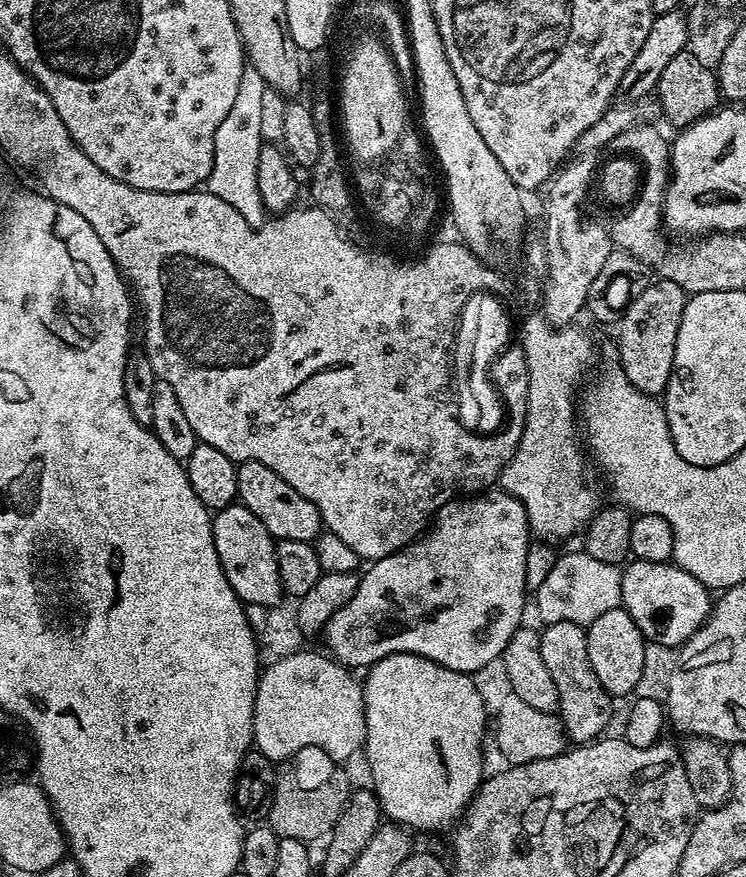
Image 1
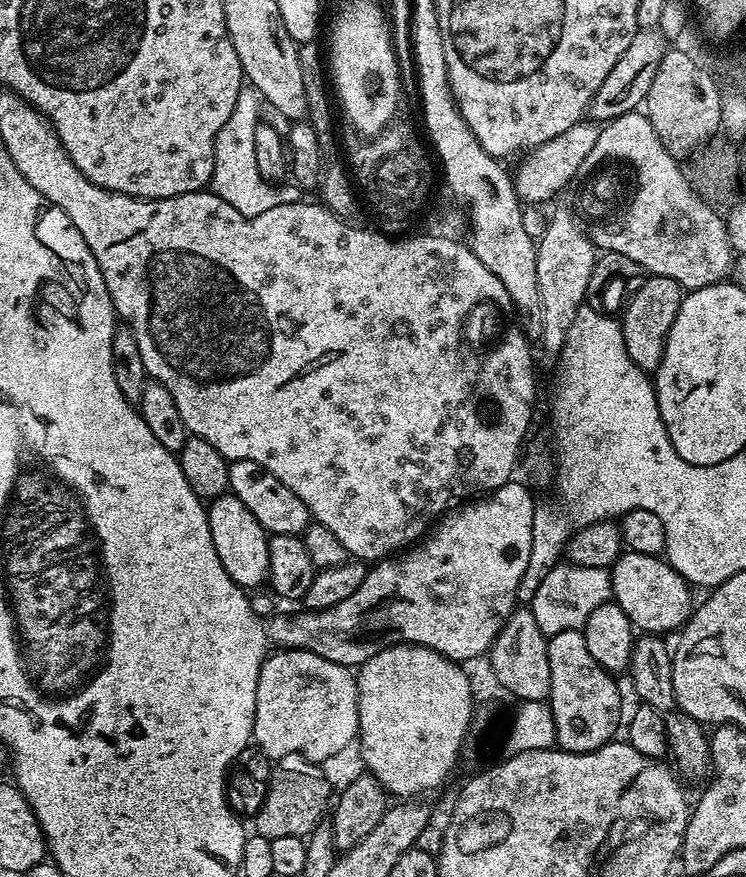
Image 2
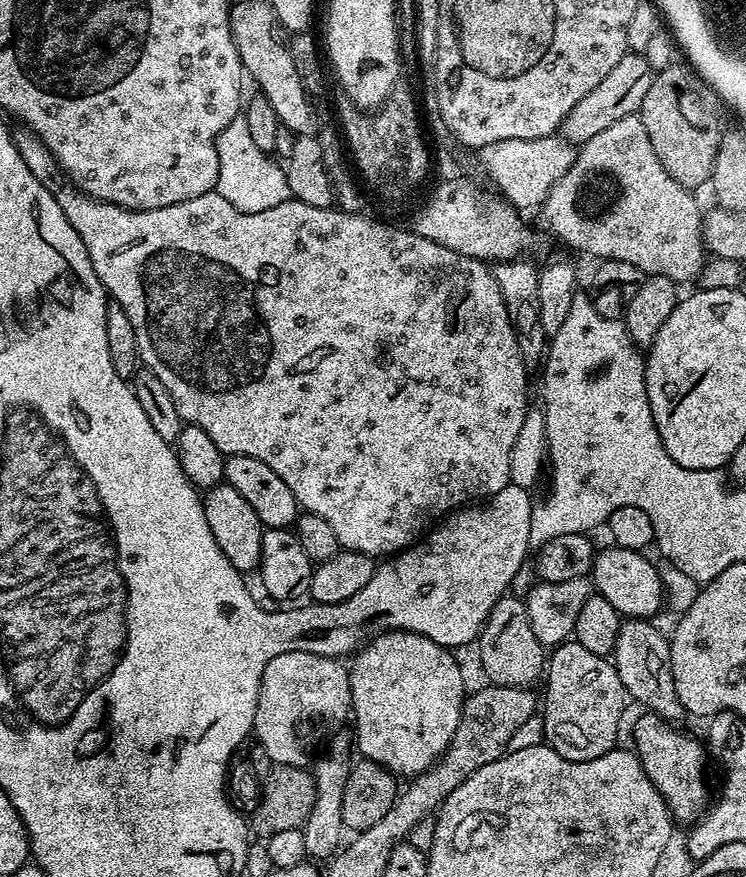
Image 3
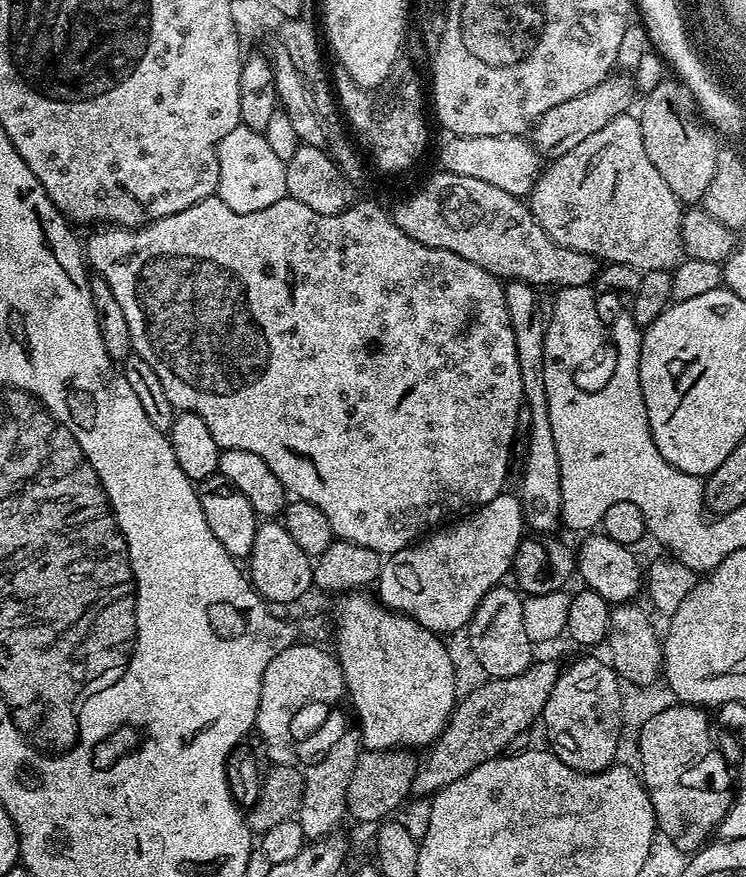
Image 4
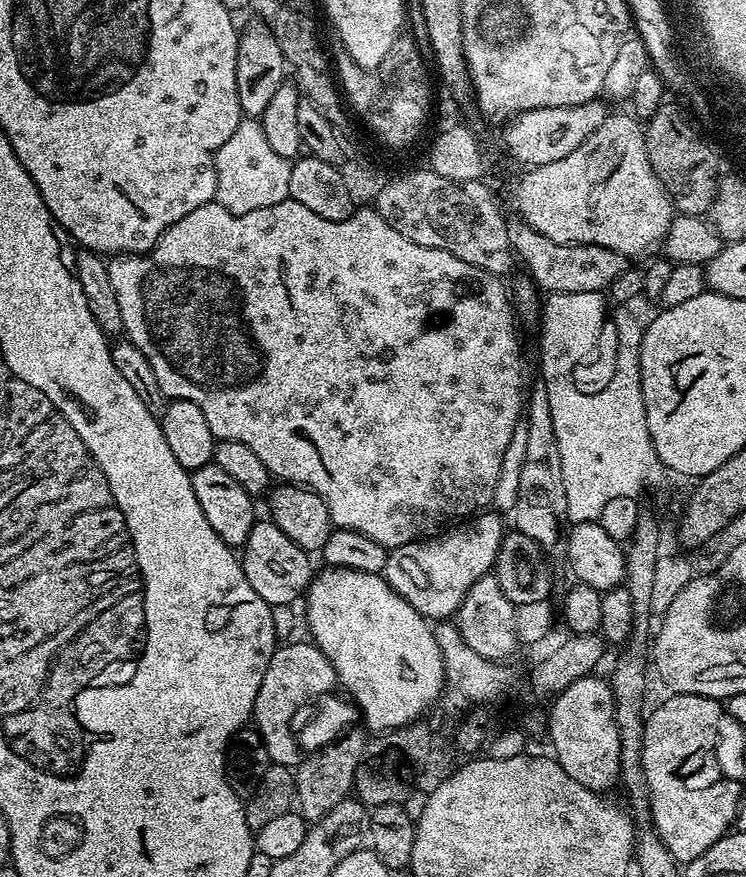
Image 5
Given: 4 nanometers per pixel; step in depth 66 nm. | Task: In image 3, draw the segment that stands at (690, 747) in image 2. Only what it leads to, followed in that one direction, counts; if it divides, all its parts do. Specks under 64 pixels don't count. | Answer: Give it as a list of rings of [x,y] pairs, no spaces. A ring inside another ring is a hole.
[[[628,618],[621,623],[614,653],[618,678],[622,678],[625,693],[631,699],[633,696],[638,703],[645,704],[649,713],[662,720],[680,722],[680,719],[685,719],[686,713],[674,686],[672,646],[669,637],[665,633],[663,636],[652,623],[648,618]]]

